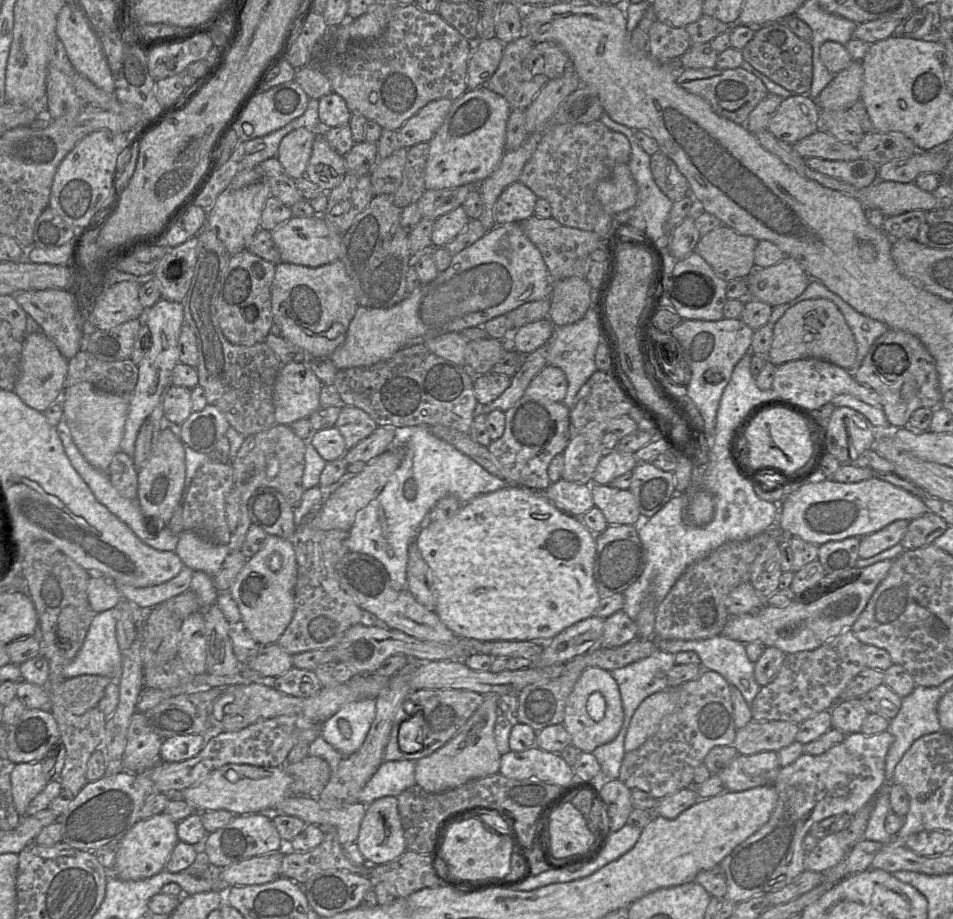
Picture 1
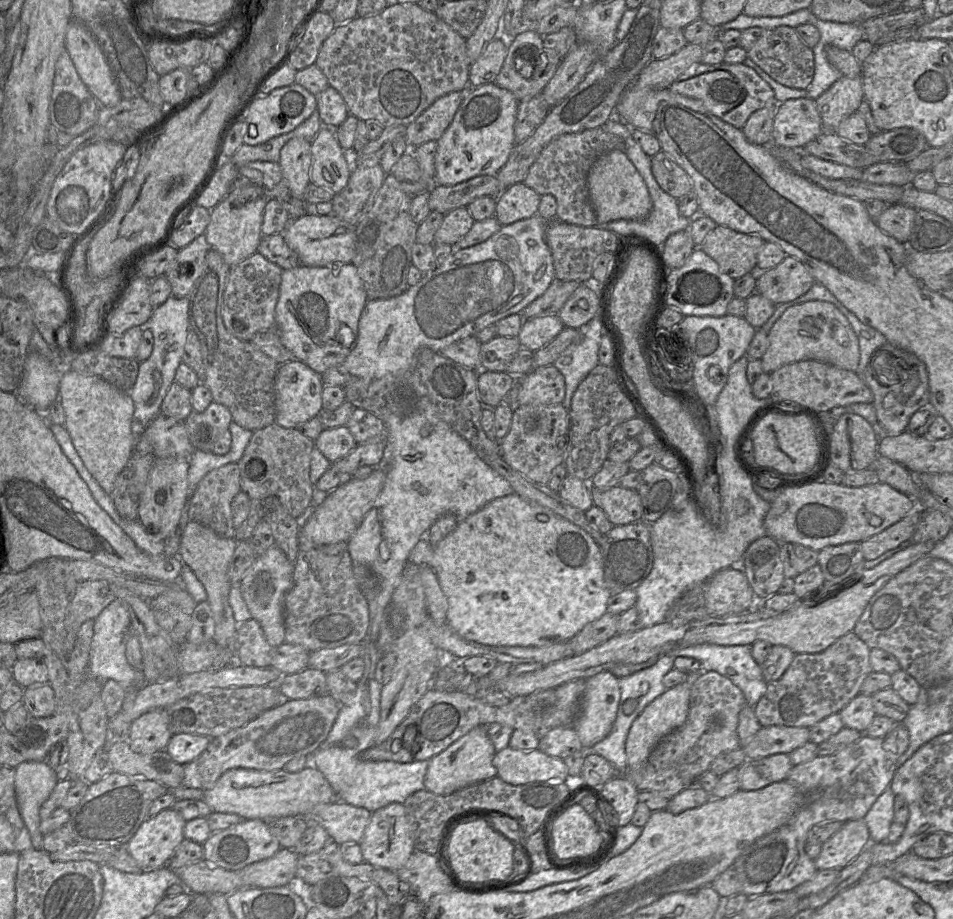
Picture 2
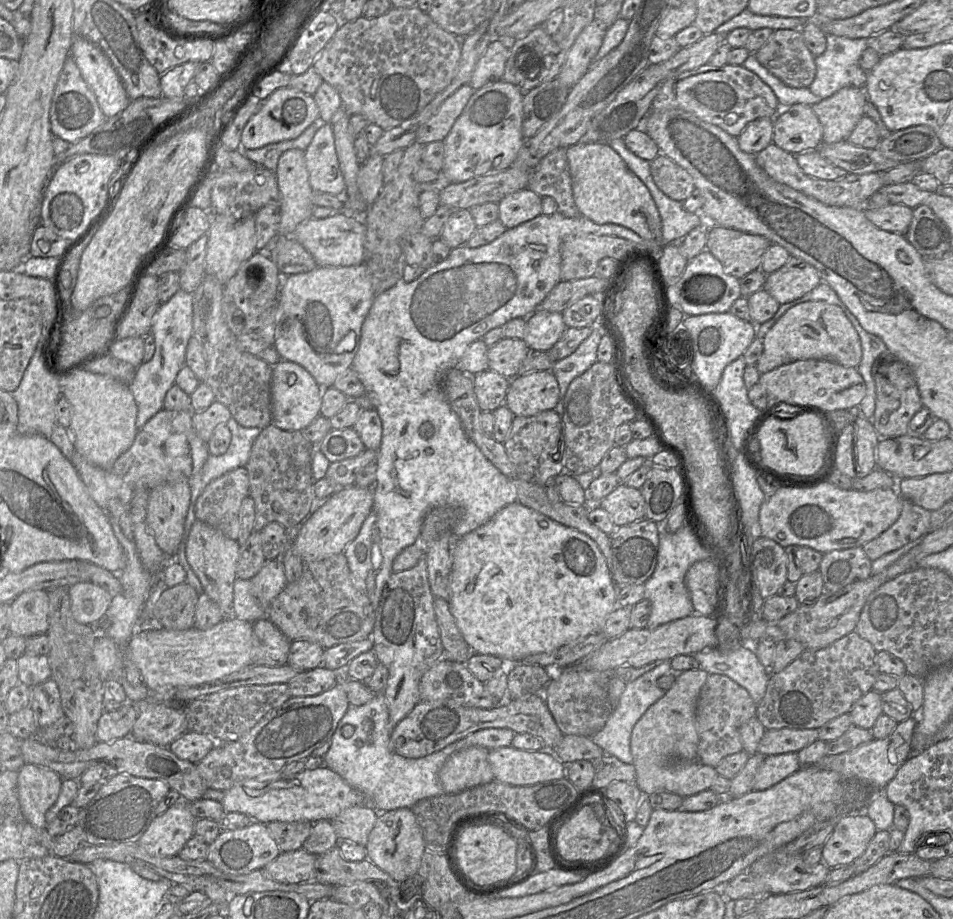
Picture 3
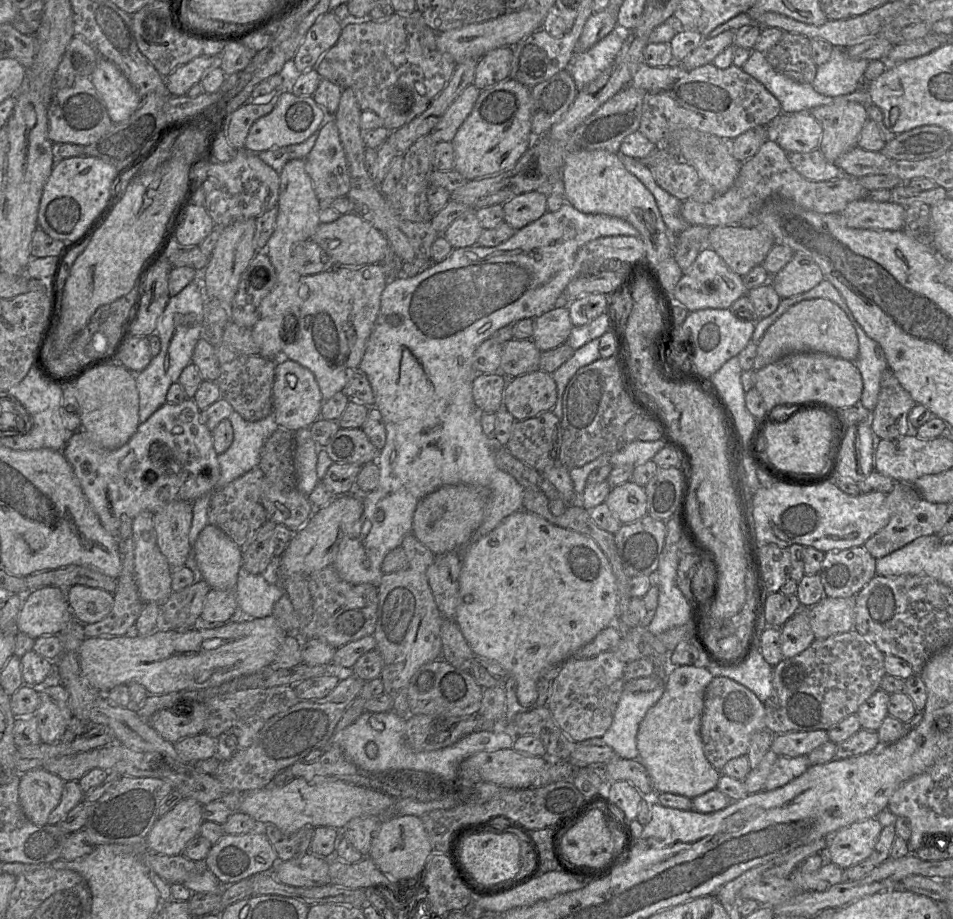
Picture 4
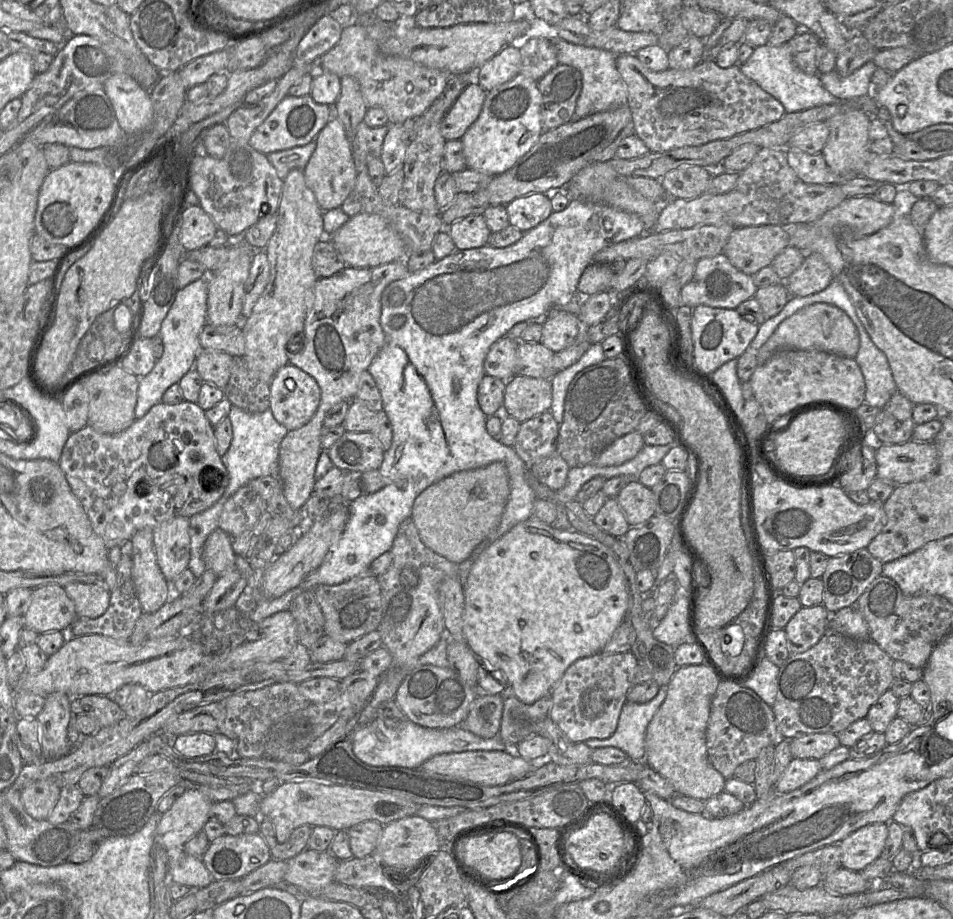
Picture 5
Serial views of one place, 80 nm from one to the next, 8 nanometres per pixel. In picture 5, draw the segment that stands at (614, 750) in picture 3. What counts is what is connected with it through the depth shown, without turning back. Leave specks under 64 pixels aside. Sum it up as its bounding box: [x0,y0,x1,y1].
[584,687,667,761]

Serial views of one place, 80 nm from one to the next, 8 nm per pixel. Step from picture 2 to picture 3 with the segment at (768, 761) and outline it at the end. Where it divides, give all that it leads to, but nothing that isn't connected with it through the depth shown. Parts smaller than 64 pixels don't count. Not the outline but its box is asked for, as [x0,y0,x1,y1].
[753,753,800,791]

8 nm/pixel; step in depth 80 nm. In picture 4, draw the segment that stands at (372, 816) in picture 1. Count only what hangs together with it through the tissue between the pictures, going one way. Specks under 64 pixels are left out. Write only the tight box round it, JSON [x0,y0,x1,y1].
[368,815,432,881]

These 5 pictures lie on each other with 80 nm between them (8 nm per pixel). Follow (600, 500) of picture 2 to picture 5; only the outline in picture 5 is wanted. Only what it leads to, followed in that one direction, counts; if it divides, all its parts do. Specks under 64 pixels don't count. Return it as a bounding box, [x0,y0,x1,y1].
[615,481,655,527]

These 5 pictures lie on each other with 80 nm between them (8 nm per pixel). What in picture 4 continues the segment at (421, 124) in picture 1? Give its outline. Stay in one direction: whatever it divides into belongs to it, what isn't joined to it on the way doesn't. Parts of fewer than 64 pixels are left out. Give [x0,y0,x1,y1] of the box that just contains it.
[428,84,480,143]

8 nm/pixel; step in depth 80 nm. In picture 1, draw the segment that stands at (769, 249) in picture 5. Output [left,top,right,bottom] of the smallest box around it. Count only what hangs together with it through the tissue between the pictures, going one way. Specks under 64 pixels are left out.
[695,225,758,281]

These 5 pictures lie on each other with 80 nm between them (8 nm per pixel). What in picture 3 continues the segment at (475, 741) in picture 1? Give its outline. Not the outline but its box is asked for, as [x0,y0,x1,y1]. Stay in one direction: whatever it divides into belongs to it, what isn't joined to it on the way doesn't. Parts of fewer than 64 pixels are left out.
[439,746,494,794]

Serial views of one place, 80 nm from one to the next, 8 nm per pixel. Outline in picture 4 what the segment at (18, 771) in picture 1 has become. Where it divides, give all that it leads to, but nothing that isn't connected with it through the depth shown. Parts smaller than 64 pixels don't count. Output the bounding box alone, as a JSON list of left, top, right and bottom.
[18,767,64,825]

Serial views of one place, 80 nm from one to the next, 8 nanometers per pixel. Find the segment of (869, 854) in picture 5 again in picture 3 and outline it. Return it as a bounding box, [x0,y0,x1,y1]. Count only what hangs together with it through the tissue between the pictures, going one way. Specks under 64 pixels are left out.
[821,812,876,869]

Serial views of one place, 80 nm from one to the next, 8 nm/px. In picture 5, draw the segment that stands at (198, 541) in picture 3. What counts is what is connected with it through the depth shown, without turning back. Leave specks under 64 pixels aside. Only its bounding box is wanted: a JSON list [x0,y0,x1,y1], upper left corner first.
[202,528,236,577]

